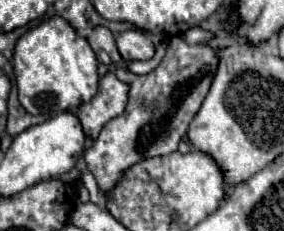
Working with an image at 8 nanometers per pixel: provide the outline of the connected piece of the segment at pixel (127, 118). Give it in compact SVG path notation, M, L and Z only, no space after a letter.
M173 37L155 71L147 75L133 75L127 69L115 71L117 77L131 87L127 109L103 127L101 135L85 153L87 169L95 175L101 193L107 193L121 179L125 169L137 161L177 151L177 143L187 133L191 119L207 97L217 65L219 57L211 45L187 45L183 39Z

